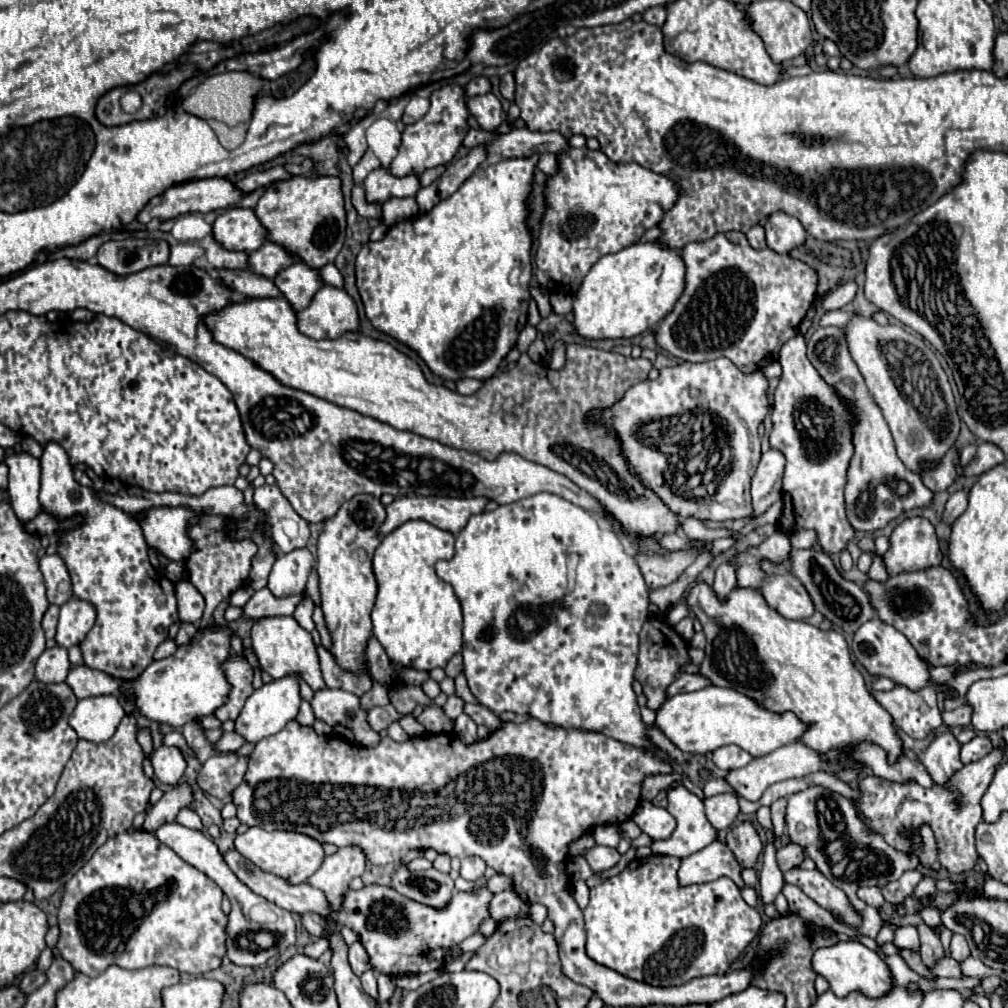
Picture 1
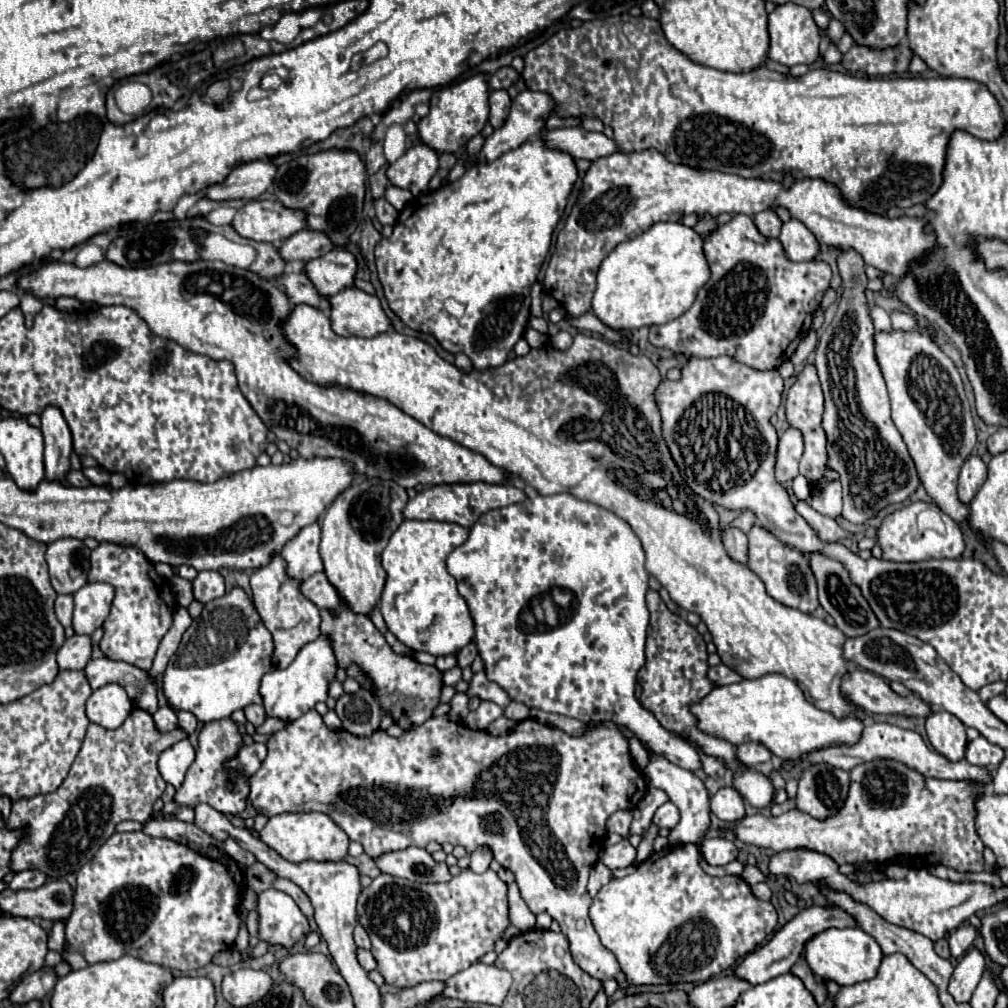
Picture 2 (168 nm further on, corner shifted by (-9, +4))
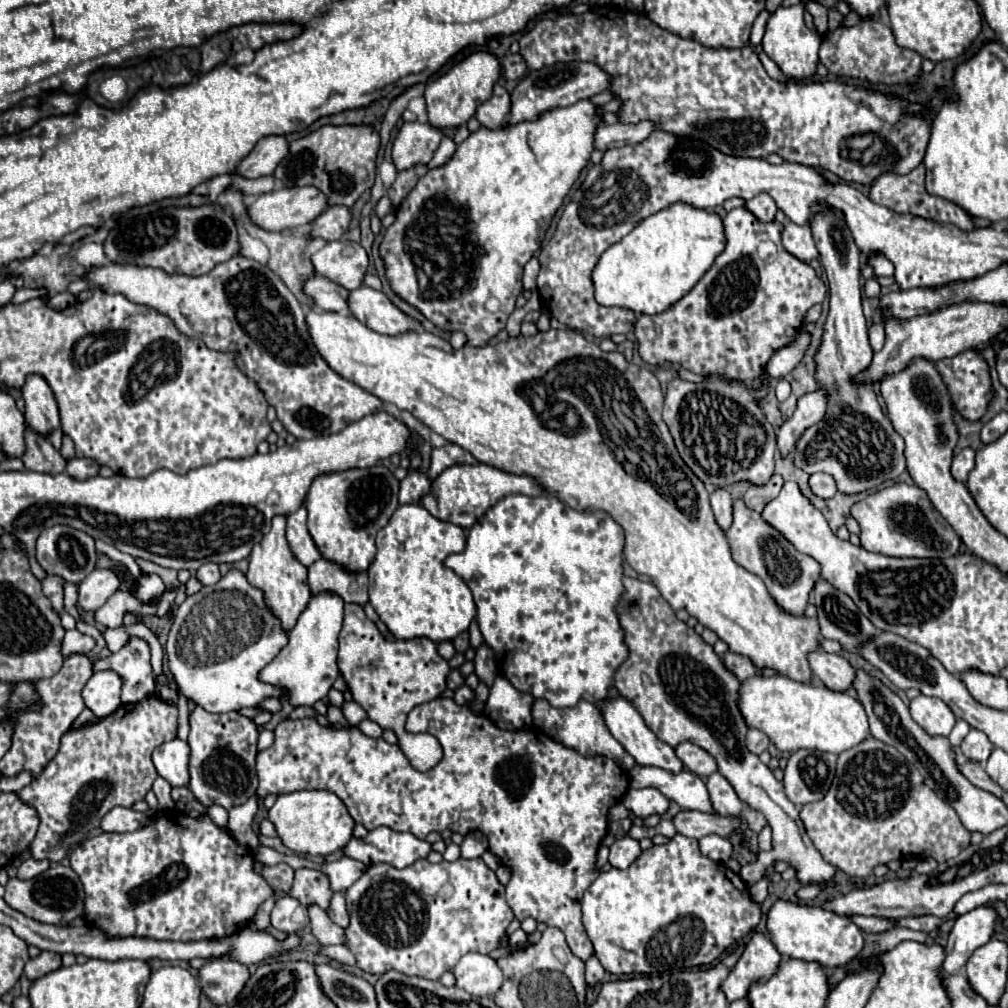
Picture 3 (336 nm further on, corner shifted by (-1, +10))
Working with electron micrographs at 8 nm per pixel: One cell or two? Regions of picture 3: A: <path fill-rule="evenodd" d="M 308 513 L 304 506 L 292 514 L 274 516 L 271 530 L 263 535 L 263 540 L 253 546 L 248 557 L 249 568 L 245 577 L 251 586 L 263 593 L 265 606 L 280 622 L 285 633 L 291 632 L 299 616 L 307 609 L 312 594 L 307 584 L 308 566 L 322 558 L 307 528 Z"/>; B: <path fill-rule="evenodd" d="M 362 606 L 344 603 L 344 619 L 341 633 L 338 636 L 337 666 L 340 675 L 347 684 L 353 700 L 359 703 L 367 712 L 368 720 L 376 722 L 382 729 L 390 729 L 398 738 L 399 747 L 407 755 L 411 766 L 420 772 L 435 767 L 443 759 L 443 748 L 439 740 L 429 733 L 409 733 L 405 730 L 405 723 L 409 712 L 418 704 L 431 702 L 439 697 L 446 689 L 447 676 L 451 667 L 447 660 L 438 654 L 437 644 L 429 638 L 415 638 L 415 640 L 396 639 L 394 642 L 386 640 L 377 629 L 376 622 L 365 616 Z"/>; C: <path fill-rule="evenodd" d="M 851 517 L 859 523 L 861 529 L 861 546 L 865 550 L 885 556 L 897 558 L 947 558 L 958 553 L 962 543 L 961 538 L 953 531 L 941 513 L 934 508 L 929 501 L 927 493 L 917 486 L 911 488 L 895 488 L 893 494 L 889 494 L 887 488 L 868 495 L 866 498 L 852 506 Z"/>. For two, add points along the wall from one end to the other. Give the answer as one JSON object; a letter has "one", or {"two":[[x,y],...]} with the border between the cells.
{"A":{"two":[[286,517],[285,538],[288,548],[292,555],[307,567]]},"B":"one","C":"one"}

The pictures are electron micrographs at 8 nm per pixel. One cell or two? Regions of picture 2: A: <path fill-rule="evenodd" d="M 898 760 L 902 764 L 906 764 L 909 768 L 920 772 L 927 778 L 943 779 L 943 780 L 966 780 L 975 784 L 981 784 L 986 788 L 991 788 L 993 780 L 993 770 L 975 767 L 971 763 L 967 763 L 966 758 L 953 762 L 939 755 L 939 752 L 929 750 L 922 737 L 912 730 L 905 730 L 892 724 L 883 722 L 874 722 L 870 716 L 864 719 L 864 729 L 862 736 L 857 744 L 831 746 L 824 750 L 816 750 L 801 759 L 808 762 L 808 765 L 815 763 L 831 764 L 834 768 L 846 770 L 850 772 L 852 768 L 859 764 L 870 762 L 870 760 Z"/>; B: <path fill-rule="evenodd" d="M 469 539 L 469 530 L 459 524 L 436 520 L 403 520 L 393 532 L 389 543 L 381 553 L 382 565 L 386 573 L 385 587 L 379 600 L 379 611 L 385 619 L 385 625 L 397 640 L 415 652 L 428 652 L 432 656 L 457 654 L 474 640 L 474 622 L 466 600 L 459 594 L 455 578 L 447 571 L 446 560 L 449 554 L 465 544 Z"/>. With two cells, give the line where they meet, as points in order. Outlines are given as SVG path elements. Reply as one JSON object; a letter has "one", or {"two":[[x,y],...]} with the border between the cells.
{"A":"one","B":"one"}

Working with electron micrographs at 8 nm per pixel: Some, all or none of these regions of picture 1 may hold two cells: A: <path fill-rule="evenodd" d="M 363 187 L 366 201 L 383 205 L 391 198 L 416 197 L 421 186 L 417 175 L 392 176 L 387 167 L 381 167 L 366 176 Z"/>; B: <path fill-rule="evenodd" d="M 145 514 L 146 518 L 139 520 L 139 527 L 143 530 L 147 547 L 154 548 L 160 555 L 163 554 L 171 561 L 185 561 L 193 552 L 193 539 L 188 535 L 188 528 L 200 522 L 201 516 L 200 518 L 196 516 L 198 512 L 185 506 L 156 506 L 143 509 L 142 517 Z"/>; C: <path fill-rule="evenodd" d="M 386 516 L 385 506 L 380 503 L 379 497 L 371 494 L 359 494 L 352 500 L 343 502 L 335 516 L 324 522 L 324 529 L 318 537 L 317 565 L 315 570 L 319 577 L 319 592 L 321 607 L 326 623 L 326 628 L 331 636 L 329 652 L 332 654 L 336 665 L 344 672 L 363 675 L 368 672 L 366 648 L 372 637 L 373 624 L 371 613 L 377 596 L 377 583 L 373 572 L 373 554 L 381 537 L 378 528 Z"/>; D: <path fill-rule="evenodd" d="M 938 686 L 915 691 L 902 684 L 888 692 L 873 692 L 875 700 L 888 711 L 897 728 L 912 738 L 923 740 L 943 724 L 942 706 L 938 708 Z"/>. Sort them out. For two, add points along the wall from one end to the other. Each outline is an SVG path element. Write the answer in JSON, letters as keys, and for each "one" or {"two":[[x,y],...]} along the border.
{"A":"one","B":"one","C":"one","D":"one"}

